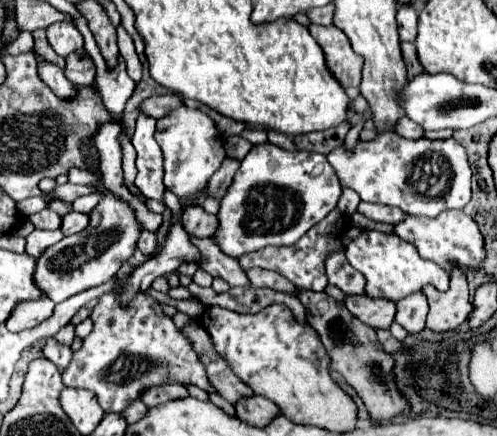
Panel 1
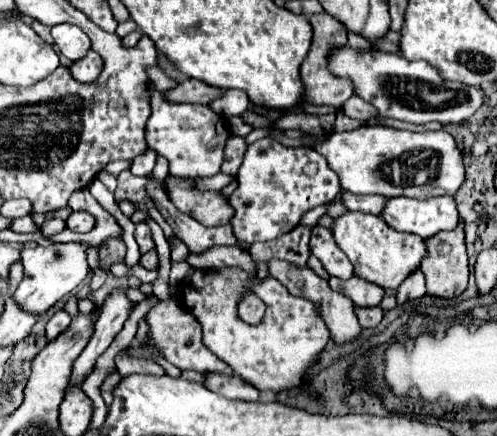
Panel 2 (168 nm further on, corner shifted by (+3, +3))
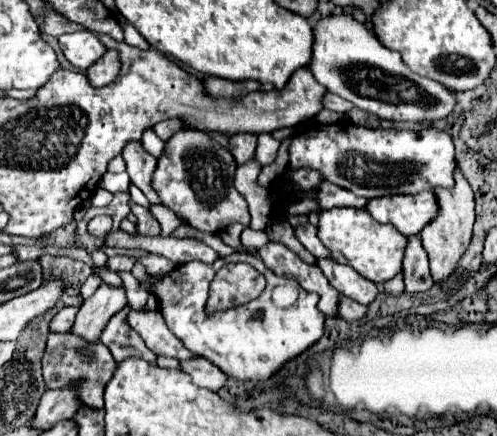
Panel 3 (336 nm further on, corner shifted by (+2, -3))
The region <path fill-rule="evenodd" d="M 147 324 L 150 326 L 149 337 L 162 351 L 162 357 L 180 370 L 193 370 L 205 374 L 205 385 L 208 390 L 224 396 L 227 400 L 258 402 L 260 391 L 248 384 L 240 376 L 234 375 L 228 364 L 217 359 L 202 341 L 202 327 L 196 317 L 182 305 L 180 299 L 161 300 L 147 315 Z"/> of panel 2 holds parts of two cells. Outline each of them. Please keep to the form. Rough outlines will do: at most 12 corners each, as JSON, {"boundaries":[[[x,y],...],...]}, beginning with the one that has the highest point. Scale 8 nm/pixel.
{"boundaries":[[[180,299],[147,315],[149,337],[180,370],[233,376]],[[205,374],[208,390],[227,400],[260,401],[237,375]]]}

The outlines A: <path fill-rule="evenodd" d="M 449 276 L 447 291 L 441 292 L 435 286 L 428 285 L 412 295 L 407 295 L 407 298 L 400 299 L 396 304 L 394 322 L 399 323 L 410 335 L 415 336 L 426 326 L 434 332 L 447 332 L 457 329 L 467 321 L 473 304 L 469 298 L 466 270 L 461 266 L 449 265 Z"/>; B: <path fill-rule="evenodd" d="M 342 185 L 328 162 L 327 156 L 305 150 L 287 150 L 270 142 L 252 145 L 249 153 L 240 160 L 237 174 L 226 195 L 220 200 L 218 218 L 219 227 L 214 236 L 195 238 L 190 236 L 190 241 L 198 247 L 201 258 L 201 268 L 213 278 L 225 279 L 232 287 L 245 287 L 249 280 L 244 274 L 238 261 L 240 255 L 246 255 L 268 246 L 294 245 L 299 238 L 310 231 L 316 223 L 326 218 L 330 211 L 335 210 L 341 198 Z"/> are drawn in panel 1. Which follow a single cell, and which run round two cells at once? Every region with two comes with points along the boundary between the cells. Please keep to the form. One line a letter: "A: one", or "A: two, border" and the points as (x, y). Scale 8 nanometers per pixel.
A: two, border (422, 290), (421, 292), (427, 300), (426, 325)
B: two, border (214, 236), (219, 248), (224, 253), (237, 259)

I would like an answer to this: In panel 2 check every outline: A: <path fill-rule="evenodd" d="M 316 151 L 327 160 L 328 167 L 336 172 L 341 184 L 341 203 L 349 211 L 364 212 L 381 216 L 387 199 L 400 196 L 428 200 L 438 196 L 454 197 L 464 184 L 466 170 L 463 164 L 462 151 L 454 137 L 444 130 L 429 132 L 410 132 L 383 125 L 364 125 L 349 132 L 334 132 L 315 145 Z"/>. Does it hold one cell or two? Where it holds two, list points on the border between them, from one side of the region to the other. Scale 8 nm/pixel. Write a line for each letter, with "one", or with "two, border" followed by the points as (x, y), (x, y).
A: two, border (342, 191), (345, 190), (357, 194), (379, 194), (387, 198)

